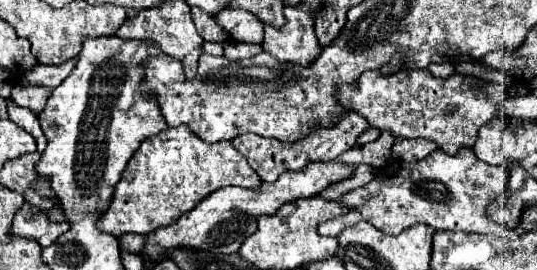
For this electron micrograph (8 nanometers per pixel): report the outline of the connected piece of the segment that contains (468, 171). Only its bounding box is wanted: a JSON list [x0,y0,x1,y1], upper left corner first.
[340,149,518,239]

